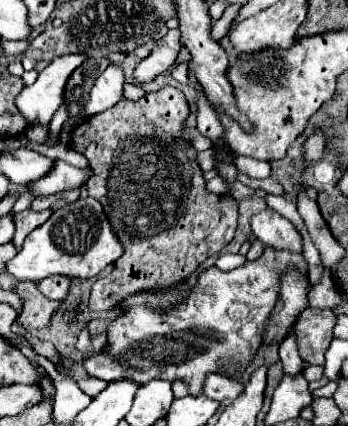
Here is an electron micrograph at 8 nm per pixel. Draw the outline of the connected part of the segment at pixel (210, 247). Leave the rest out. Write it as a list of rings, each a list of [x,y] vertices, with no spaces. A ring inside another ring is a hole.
[[[164,86],[140,100],[122,98],[110,110],[82,120],[70,132],[70,148],[84,154],[94,170],[94,176],[86,184],[88,196],[102,204],[116,236],[124,244],[124,254],[114,262],[112,272],[104,278],[98,278],[92,286],[92,310],[108,312],[114,310],[122,298],[134,292],[182,282],[186,276],[196,272],[196,268],[208,256],[220,252],[234,236],[238,202],[204,190],[202,170],[196,160],[198,152],[188,140],[182,138],[182,128],[188,114],[190,108],[184,94],[178,88]]]

